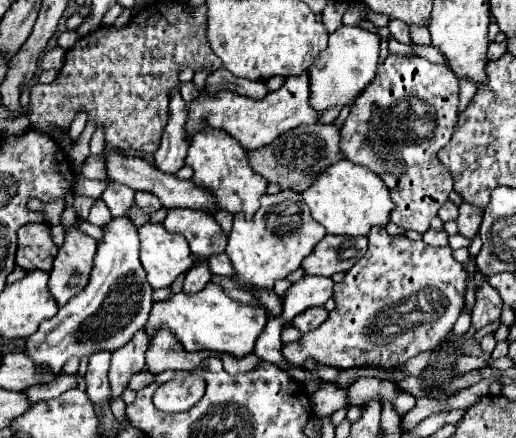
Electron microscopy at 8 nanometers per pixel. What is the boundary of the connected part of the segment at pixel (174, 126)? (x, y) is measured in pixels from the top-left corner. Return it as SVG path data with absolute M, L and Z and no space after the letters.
M179 90L171 94L171 114L167 128L163 132L163 140L159 150L155 152L155 166L161 172L167 174L177 174L179 168L185 166L187 158L187 136L185 136L185 122L187 122L187 108L185 100L181 98Z

